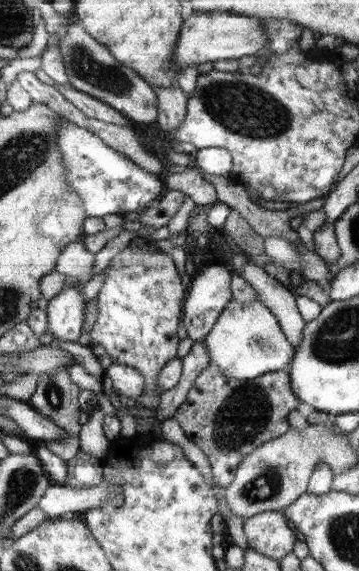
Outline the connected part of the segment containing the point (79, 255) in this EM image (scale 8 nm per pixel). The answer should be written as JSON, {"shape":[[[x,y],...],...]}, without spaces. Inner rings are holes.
{"shape":[[[78,240],[63,248],[56,270],[67,277],[78,278],[84,284],[93,277],[94,260],[96,253],[89,252],[84,242]]]}

